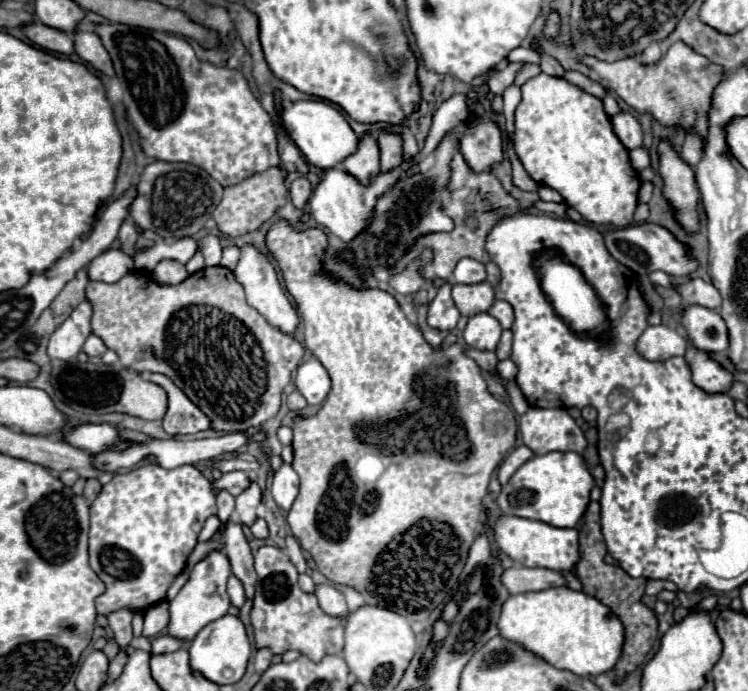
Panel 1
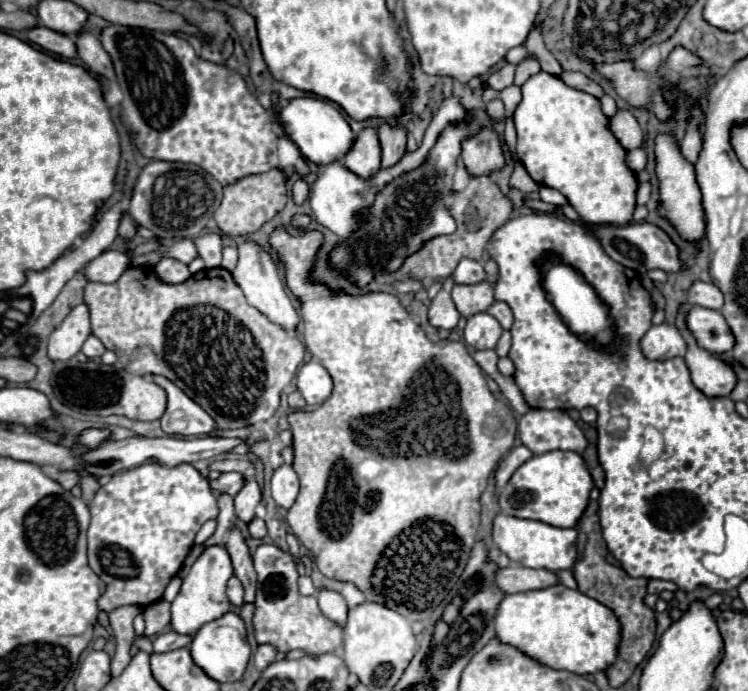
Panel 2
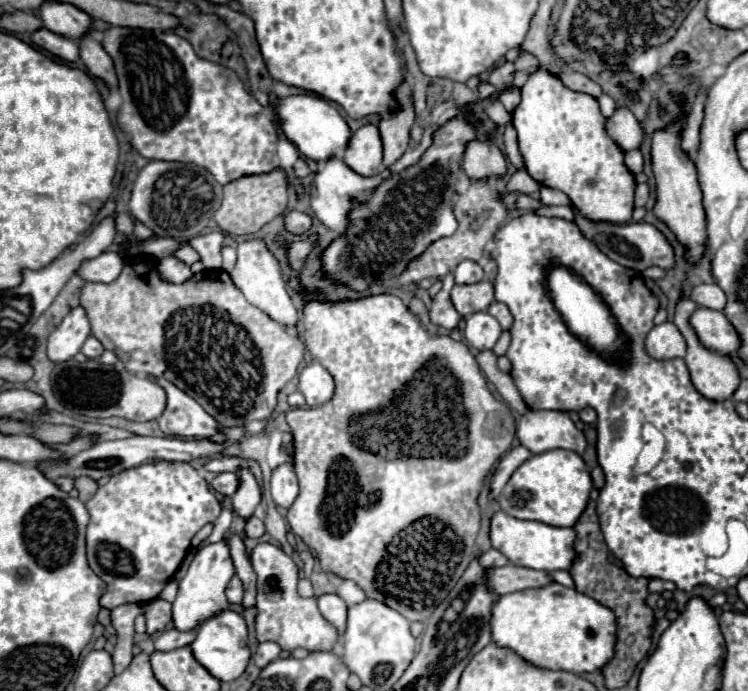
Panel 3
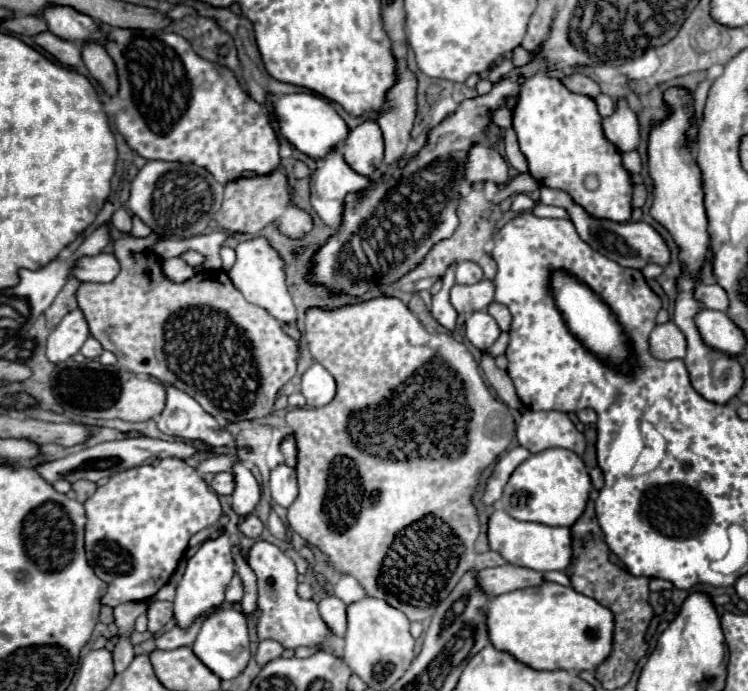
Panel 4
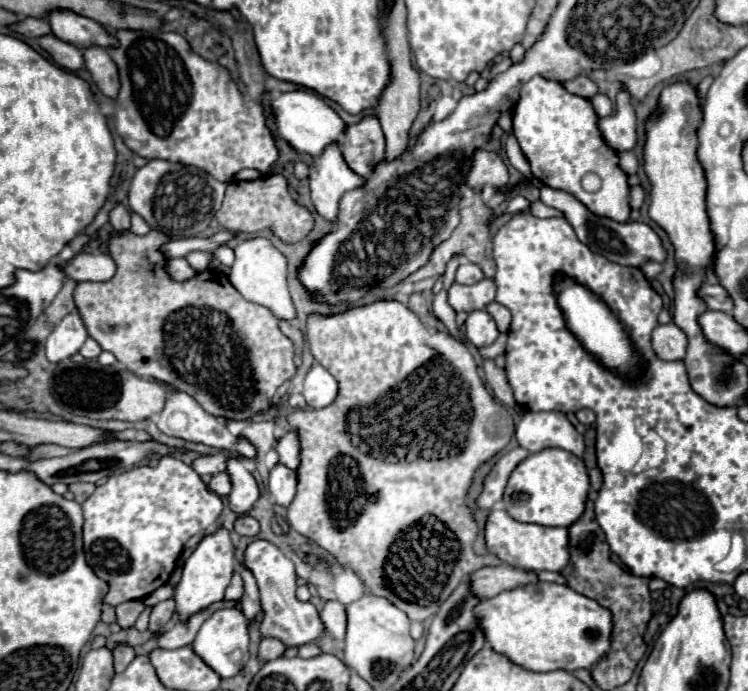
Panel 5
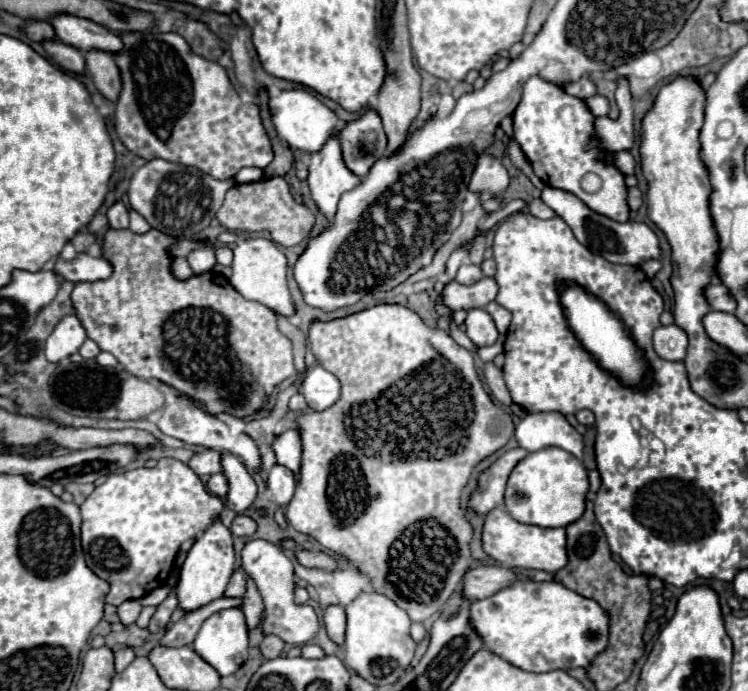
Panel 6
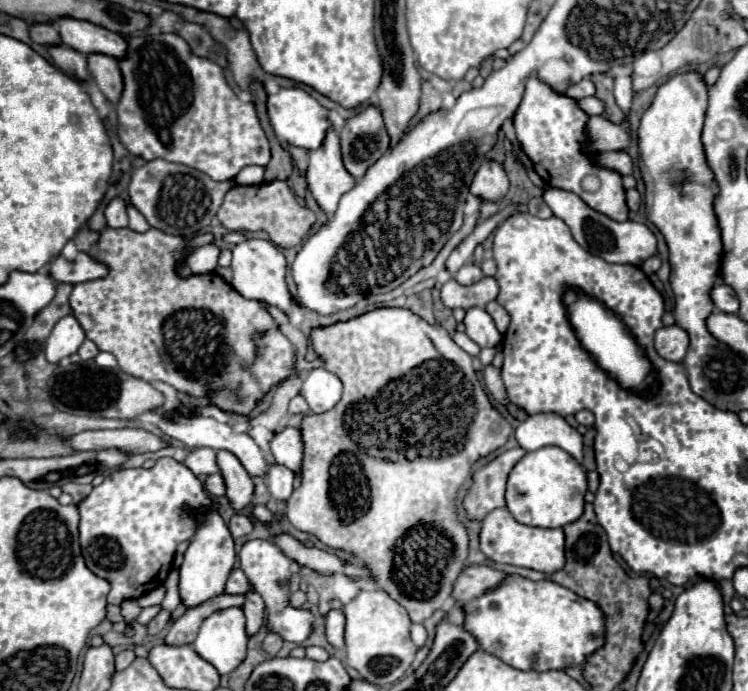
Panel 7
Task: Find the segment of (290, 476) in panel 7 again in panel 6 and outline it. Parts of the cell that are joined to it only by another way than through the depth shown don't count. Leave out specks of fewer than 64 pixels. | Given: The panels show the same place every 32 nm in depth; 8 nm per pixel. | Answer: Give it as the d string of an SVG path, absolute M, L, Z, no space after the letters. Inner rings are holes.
M280 464L272 466L272 470L268 472L266 484L268 484L268 490L272 492L276 504L286 506L288 500L294 496L294 480L296 478L288 468L284 468Z

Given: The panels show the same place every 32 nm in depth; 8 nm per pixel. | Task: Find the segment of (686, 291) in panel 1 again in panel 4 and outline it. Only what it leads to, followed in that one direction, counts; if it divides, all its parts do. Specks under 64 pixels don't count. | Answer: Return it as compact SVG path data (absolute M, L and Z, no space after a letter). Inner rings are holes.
M698 284L696 290L694 290L694 296L696 296L696 300L704 302L704 306L710 308L710 310L722 310L722 312L726 312L730 308L728 294L718 284L712 284L712 286Z

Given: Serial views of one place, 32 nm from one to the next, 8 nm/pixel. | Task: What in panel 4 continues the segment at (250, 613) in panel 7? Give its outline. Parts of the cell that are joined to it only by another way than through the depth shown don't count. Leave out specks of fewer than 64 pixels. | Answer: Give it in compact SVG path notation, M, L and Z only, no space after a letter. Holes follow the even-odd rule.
M234 546L234 558L236 558L236 566L238 566L238 574L244 582L244 598L242 598L242 612L246 616L250 616L252 612L258 610L258 588L256 588L256 576L252 572L252 568L248 568L248 564L244 564L244 558L240 556L238 546Z

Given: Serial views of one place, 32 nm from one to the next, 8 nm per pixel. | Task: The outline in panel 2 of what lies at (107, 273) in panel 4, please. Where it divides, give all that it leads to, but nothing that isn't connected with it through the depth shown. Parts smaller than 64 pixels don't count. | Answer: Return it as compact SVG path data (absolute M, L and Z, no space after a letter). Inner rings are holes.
M106 250L96 260L90 260L82 268L82 274L90 282L116 282L120 278L120 274L124 272L124 268L128 268L130 264L132 264L132 260L128 258L128 254L116 252L116 250Z

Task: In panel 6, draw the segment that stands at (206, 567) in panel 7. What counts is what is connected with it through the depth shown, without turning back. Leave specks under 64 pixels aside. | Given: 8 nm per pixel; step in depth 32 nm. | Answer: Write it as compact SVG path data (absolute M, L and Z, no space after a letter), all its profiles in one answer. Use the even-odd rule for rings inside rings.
M214 518L212 524L200 532L188 550L188 556L180 568L180 580L176 584L176 594L178 594L178 606L182 610L196 610L216 598L220 598L226 590L226 584L234 572L234 546L232 546L232 534L230 530L222 524L220 518Z

